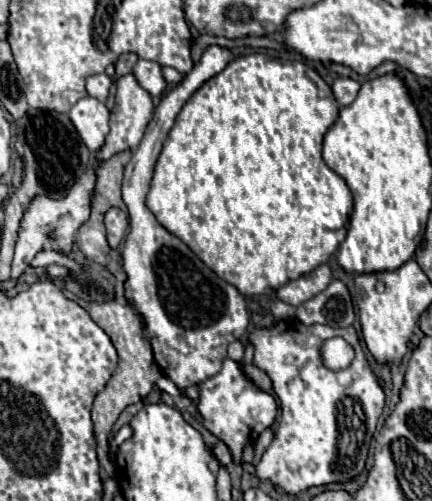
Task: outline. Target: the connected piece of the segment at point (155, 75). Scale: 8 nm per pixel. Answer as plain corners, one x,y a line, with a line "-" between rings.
138,60
132,74
136,76
136,82
150,92
154,98
162,96
162,92
166,90
166,80
162,78
162,70
160,64
150,62
150,60

